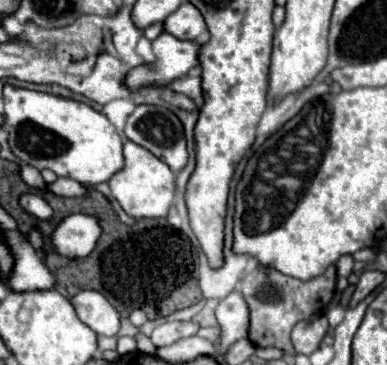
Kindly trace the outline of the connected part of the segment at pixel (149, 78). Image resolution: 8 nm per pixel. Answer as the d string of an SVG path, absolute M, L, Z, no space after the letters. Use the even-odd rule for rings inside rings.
M162 32L152 42L152 50L156 54L156 62L132 68L130 74L126 76L128 88L140 88L146 84L164 86L170 84L174 78L184 76L192 68L200 66L198 64L200 44L194 44L194 40L178 40L176 36Z

